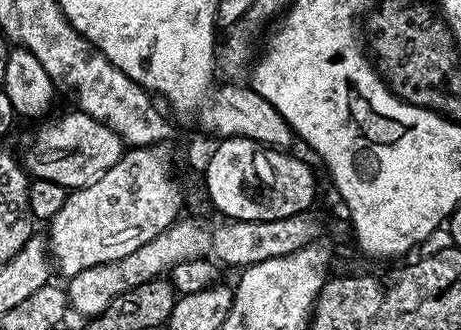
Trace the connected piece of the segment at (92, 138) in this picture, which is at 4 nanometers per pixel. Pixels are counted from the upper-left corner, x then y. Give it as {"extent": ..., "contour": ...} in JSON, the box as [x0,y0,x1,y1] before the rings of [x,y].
{"extent":[22,112,126,191],"contour":[[[71,112],[58,118],[53,125],[38,130],[28,150],[22,153],[22,164],[33,178],[41,177],[53,183],[62,183],[70,191],[99,179],[126,152],[124,140],[113,129],[98,123],[98,119],[90,115]]]}

